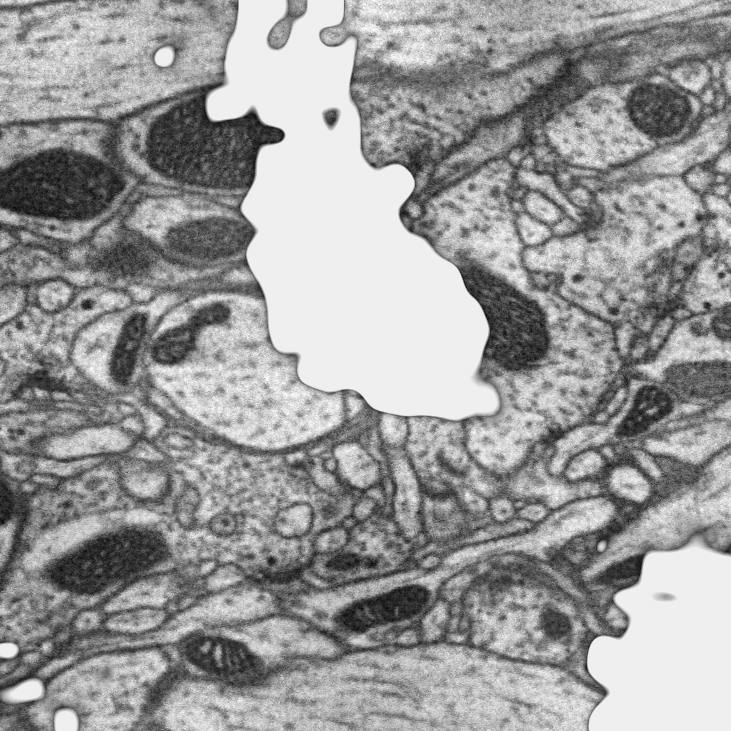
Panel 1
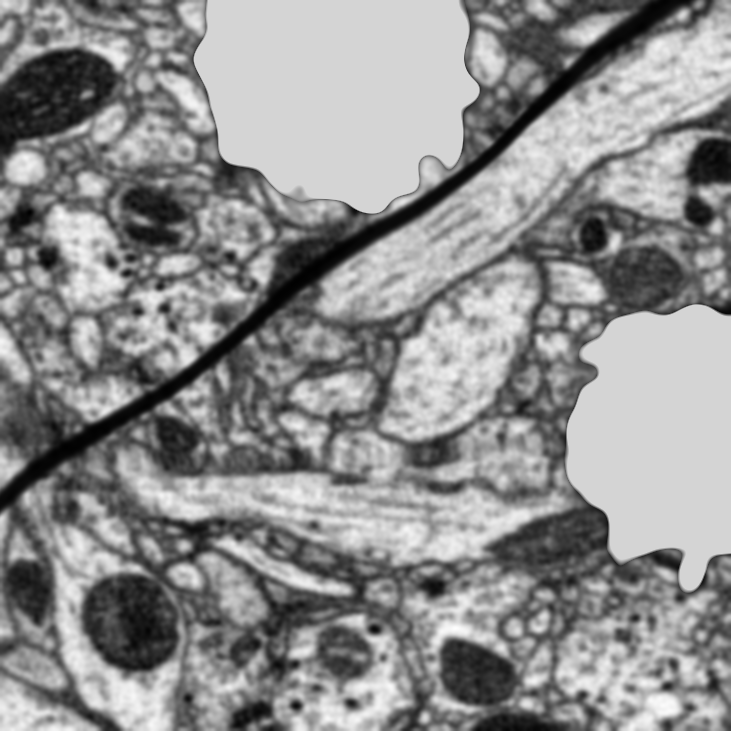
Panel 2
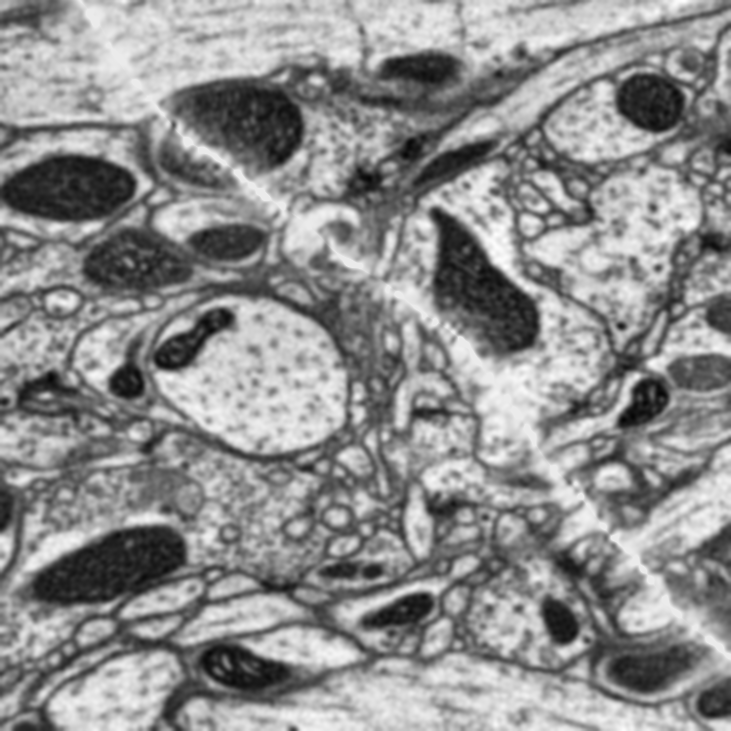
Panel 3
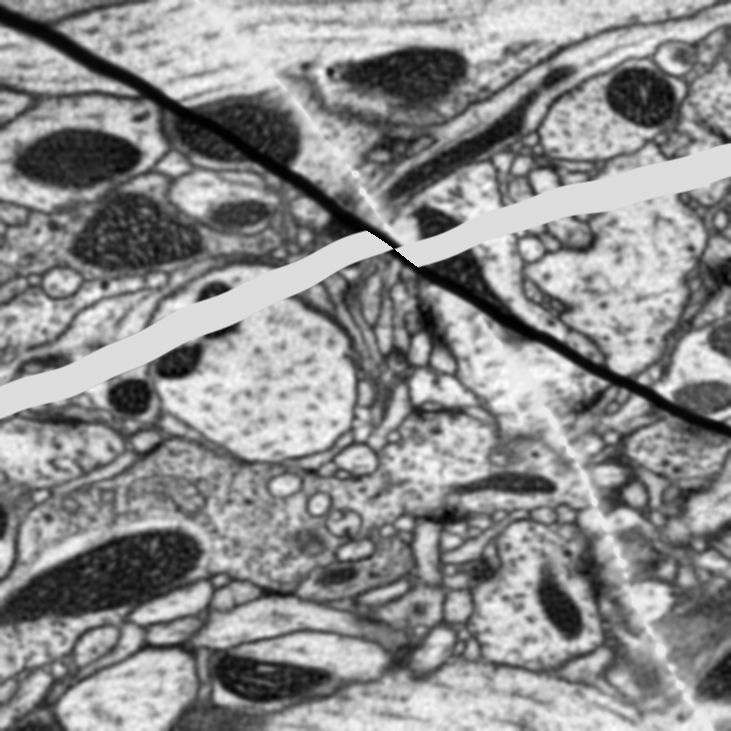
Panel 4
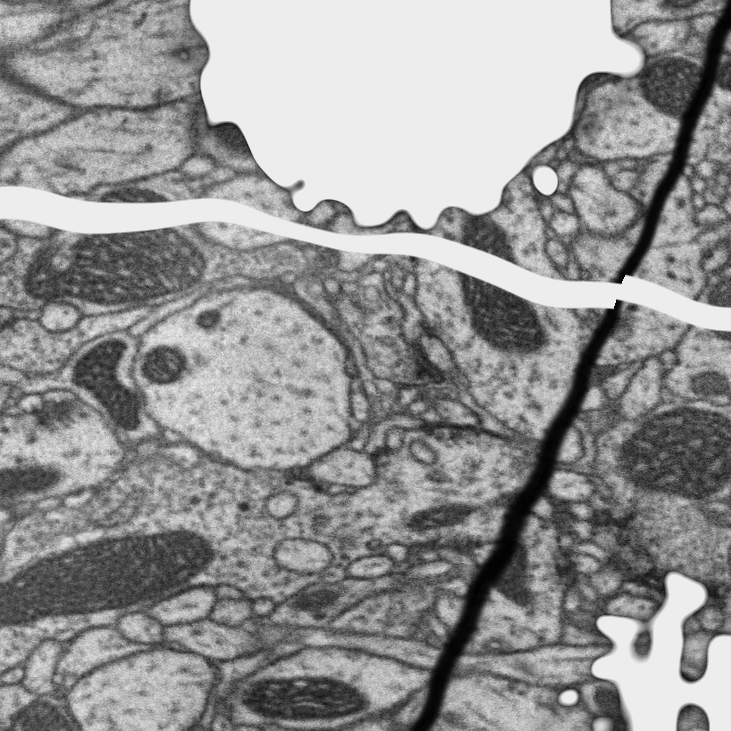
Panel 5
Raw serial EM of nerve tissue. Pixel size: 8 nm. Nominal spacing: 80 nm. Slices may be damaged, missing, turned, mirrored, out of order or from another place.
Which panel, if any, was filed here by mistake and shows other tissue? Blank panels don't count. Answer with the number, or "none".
2

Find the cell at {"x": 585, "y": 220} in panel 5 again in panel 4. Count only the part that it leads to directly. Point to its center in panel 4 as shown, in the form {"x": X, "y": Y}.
{"x": 574, "y": 236}

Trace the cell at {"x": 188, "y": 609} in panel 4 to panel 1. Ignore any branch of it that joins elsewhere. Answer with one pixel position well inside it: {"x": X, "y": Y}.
{"x": 152, "y": 592}

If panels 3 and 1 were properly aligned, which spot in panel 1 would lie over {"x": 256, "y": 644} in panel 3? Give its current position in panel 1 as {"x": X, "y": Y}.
{"x": 250, "y": 638}

